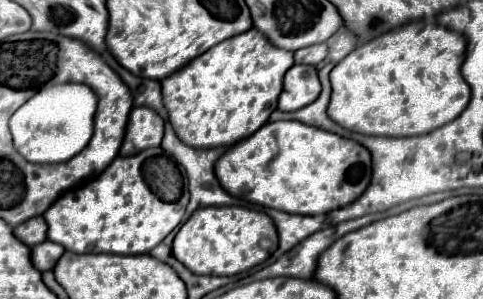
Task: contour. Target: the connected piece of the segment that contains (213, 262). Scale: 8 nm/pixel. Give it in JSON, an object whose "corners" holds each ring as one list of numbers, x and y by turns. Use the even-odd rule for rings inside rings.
{"corners":[[207,206,191,214,173,240,173,256,193,274,233,276,265,262,277,250,273,220,245,206]]}

